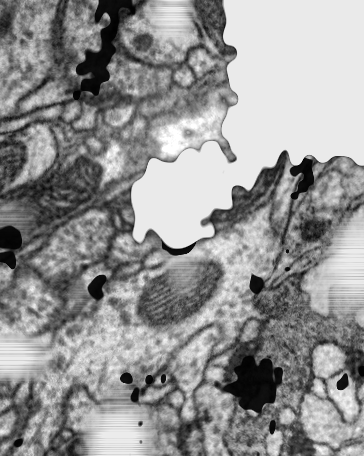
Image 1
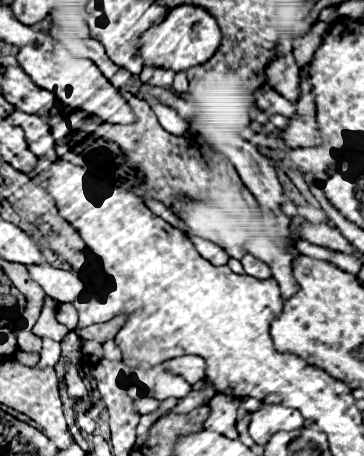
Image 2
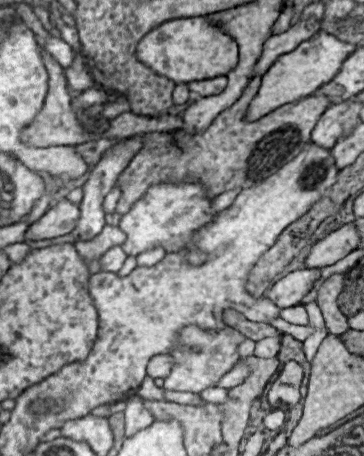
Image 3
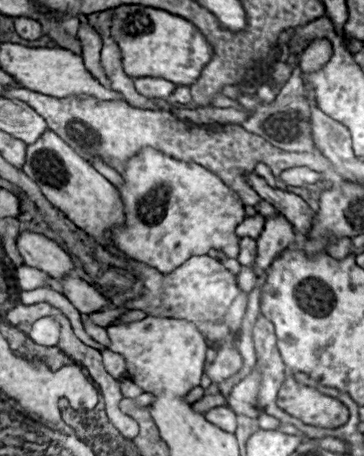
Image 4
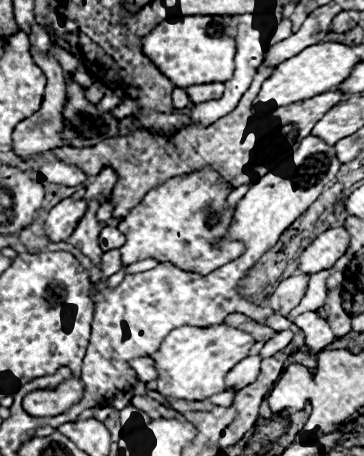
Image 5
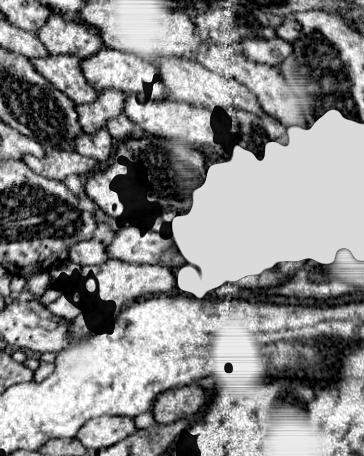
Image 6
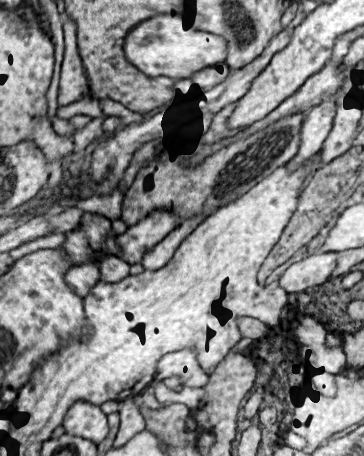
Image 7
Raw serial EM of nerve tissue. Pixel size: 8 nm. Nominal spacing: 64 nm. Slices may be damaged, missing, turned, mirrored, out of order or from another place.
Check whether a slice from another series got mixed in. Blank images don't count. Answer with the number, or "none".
6

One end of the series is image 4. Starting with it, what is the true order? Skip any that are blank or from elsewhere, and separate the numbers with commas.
4, 5, 3, 2, 7, 1

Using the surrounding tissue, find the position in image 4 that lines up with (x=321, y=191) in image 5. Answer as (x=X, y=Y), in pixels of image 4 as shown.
(x=40, y=188)

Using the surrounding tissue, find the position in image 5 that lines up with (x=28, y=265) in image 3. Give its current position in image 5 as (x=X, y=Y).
(x=24, y=271)

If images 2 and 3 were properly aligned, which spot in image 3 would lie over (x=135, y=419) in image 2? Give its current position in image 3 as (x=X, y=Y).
(x=217, y=407)

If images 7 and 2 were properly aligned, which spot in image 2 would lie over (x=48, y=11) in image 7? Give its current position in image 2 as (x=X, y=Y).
(x=312, y=12)

